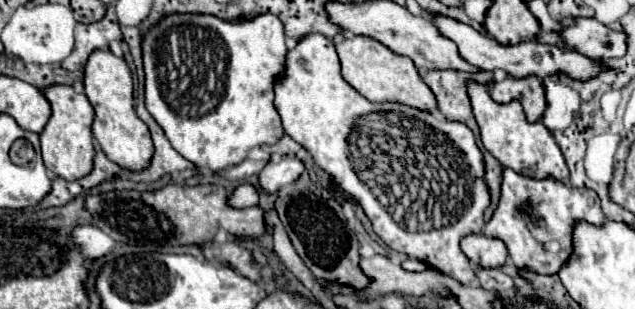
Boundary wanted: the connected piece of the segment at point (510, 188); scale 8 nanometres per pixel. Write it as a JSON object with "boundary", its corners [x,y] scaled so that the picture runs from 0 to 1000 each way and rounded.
{"boundary":[[[795,544],[792,550],[789,647],[786,647],[786,667],[783,667],[776,706],[764,725],[761,757],[767,770],[786,770],[798,796],[802,828],[817,874],[833,874],[833,880],[868,893],[868,887],[877,887],[896,848],[896,828],[902,822],[902,738],[915,712],[921,712],[934,731],[953,725],[953,693],[946,686],[943,634],[934,615],[896,608],[887,589],[877,589],[871,576],[839,583],[839,576],[827,576],[802,544]]]}

